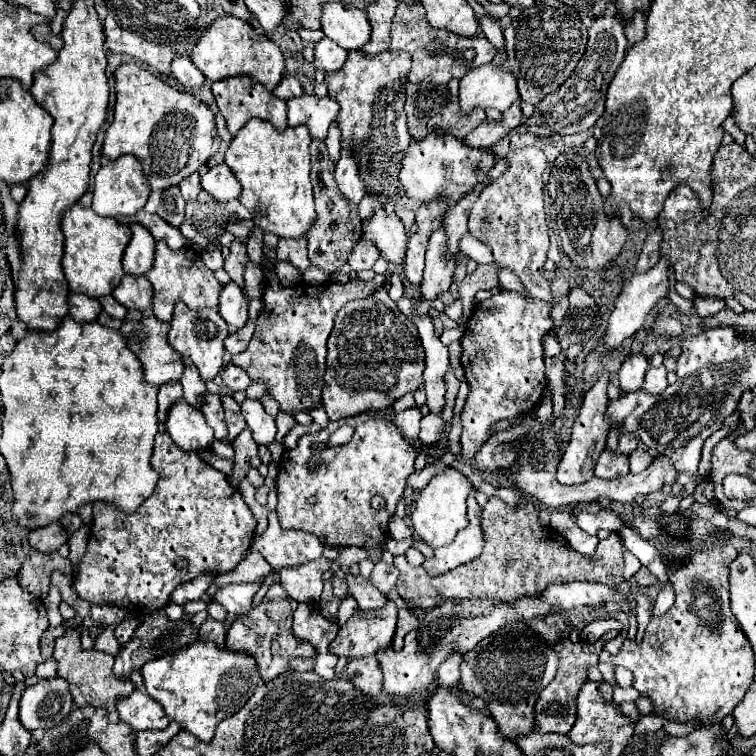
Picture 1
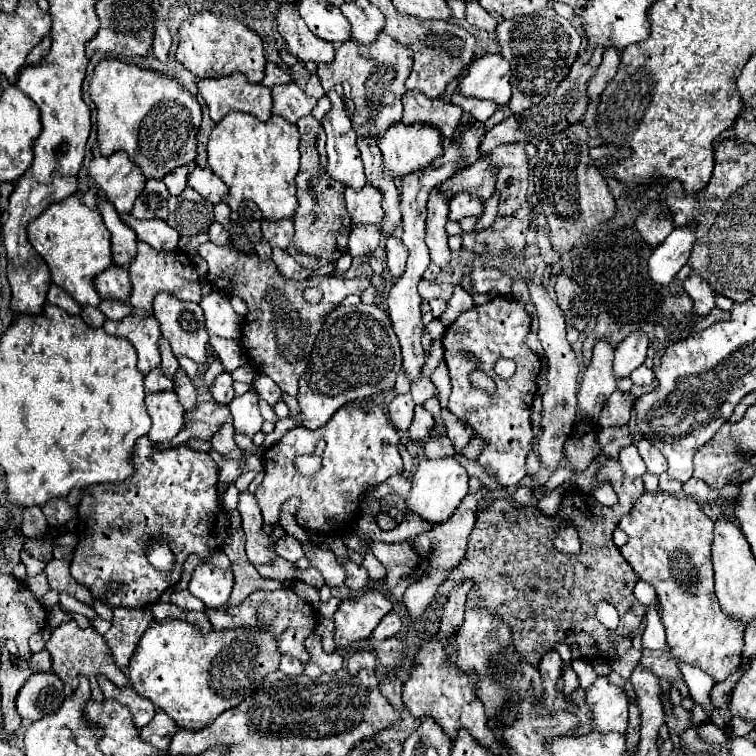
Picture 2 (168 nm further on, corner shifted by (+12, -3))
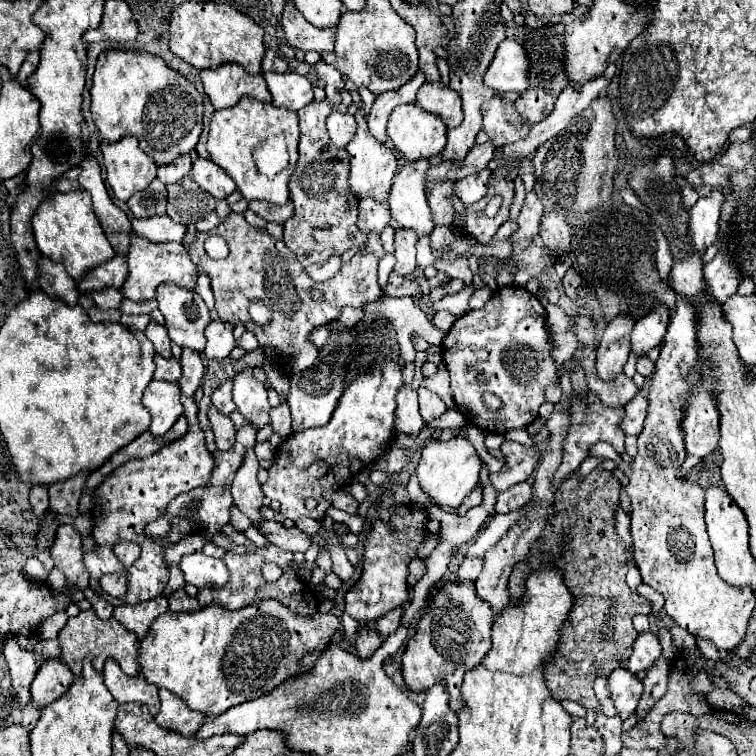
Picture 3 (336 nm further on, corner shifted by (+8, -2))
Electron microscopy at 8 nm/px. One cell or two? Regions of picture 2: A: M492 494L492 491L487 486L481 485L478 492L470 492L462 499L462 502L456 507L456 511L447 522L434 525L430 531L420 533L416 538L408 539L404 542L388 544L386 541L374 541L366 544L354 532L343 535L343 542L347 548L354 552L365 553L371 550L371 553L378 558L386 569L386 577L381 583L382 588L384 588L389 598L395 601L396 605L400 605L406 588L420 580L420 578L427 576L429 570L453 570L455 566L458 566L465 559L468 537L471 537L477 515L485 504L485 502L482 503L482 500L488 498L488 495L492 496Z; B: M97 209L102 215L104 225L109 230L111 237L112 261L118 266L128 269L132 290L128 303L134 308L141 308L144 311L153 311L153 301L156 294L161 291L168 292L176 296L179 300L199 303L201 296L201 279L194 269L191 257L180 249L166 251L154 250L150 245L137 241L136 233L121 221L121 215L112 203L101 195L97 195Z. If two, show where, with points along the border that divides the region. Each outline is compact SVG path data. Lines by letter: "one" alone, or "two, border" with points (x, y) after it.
A: one
B: two, border (137, 241), (135, 256), (127, 267)

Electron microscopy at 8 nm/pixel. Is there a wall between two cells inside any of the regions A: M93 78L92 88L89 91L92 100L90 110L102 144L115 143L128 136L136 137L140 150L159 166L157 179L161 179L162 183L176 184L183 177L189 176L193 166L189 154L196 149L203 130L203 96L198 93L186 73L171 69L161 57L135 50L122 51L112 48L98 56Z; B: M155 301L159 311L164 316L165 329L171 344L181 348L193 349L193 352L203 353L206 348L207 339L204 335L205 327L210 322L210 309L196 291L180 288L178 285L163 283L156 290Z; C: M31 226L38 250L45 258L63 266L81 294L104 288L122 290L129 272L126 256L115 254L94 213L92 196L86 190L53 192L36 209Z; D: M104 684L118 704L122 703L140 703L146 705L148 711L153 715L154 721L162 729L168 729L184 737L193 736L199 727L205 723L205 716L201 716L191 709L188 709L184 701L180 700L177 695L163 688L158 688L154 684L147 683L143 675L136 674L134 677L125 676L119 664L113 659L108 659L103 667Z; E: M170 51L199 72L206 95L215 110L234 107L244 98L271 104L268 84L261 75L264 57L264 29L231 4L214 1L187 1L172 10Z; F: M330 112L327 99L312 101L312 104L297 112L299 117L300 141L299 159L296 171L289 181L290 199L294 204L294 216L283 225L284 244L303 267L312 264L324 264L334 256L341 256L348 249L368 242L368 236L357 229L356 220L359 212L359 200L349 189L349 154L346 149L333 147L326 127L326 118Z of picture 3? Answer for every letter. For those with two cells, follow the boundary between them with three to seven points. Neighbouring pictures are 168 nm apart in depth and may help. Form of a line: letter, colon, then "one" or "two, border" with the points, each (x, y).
A: two, border (188, 154), (182, 154), (168, 164), (159, 166)
B: one
C: two, border (114, 253), (110, 258), (95, 266), (77, 284)
D: two, border (159, 688), (159, 706), (154, 716)
E: two, border (199, 72), (204, 68), (217, 68), (227, 62), (236, 62), (249, 73), (260, 74)
F: one

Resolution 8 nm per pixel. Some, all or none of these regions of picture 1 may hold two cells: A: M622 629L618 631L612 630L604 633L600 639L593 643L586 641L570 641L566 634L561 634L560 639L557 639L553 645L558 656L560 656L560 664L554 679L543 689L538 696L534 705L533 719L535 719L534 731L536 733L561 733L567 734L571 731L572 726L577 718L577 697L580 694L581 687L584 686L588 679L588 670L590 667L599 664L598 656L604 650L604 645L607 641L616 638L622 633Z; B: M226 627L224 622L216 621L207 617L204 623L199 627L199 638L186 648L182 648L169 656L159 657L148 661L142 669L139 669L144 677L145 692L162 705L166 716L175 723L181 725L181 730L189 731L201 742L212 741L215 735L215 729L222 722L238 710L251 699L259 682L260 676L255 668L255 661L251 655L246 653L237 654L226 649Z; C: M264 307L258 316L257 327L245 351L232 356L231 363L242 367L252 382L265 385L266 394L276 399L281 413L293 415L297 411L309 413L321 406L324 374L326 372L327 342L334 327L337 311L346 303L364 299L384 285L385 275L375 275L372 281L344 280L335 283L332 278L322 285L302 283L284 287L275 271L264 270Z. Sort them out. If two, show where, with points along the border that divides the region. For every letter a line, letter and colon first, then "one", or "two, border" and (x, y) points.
A: one
B: two, border (198, 638), (213, 642), (219, 648), (225, 648)
C: one

